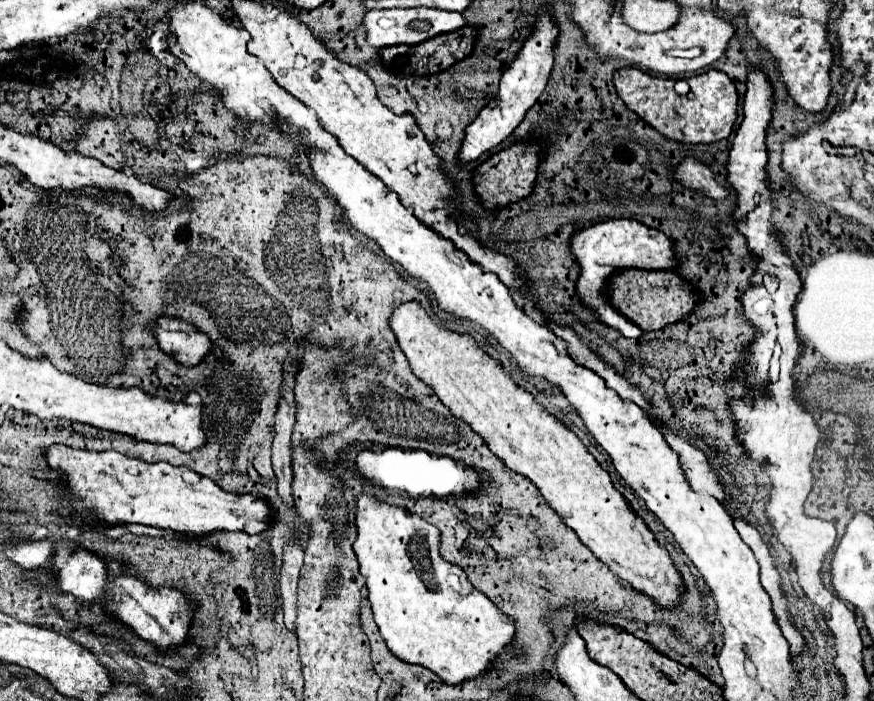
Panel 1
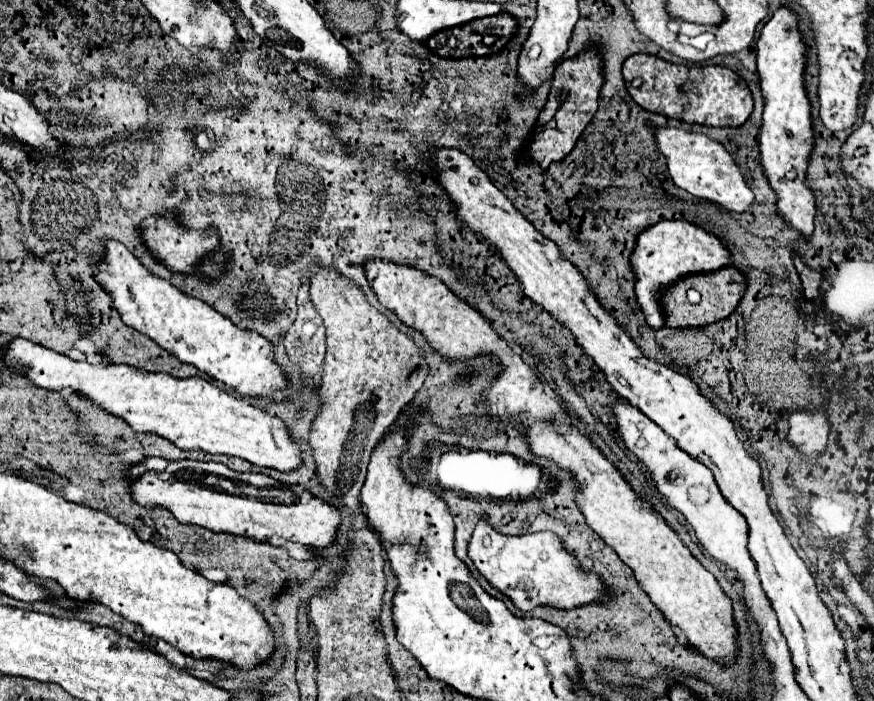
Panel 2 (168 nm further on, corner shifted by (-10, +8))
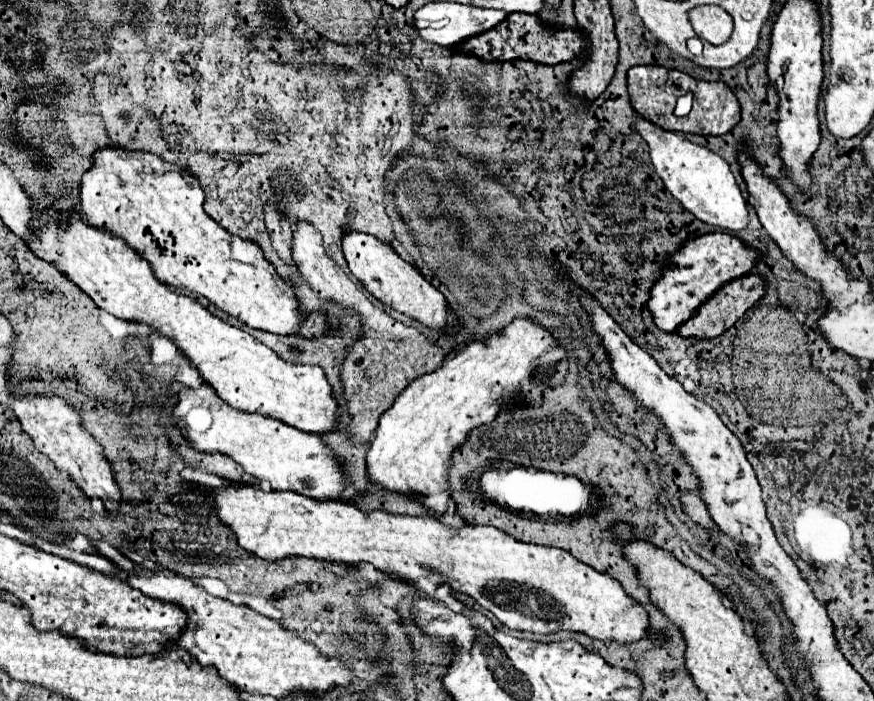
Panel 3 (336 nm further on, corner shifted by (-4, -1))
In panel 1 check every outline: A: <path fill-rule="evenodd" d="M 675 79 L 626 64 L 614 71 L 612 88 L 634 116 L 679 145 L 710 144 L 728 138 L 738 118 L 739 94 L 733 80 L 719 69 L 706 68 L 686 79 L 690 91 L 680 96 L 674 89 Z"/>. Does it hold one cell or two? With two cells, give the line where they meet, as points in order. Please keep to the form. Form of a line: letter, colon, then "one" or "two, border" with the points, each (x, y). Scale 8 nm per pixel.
A: one

